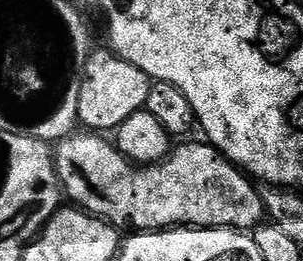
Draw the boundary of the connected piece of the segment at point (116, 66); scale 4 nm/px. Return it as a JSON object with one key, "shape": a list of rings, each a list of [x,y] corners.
{"shape":[[[95,48],[83,66],[80,76],[77,107],[79,122],[83,126],[87,125],[84,127],[91,132],[118,131],[119,126],[129,120],[129,116],[146,107],[152,85],[152,79],[148,78],[145,72],[141,72],[141,68],[119,58],[110,49]]]}

